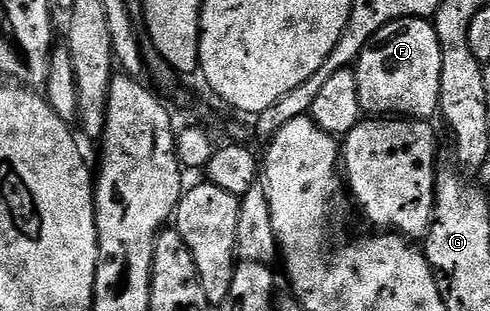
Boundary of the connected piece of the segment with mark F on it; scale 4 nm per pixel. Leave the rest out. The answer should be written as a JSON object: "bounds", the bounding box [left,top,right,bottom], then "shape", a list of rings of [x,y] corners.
{"bounds":[353,18,441,120],"shape":[[[398,18],[381,28],[359,53],[359,61],[353,66],[357,76],[357,88],[364,115],[402,116],[431,120],[440,113],[441,96],[441,44],[437,40],[434,25],[426,18]]]}

